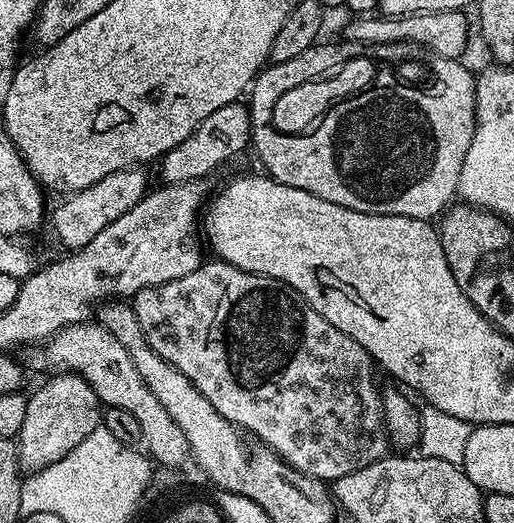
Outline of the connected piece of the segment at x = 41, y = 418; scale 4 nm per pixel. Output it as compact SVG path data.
M54 373L51 379L33 396L27 398L28 413L16 436L19 464L26 469L41 469L55 463L88 437L103 422L103 408L92 385L82 375Z

